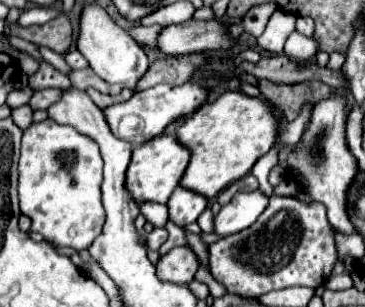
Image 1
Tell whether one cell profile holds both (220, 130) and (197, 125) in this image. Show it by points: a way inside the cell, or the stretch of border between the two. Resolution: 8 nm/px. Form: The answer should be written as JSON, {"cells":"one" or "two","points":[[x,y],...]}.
{"cells":"one","points":[[207,135]]}

